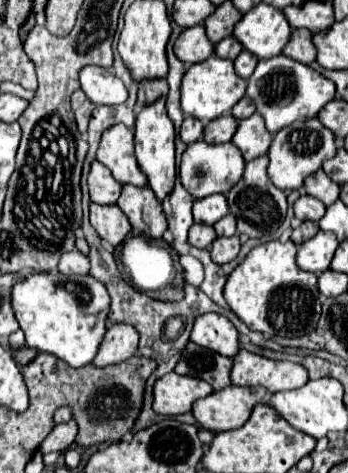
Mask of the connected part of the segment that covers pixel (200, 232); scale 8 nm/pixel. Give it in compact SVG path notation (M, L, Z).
M192 224L190 232L188 232L188 244L196 246L196 248L210 248L214 238L216 238L214 228L206 226L206 224Z

